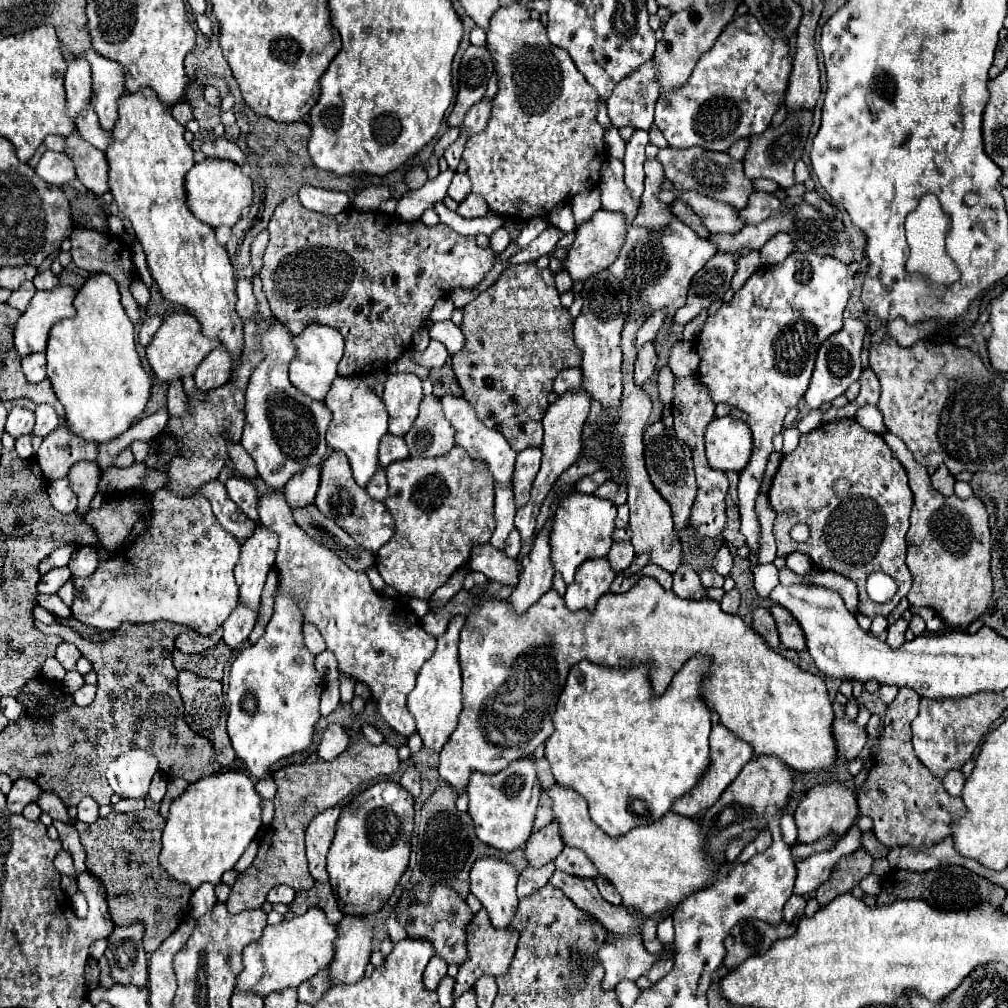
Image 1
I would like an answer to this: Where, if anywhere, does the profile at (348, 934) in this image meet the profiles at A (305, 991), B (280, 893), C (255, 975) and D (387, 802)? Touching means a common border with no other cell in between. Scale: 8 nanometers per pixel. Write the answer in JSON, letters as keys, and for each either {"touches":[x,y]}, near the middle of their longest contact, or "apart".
{"A":{"touches":[328,977]},"B":"apart","C":{"touches":[334,945]},"D":{"touches":[354,914]}}

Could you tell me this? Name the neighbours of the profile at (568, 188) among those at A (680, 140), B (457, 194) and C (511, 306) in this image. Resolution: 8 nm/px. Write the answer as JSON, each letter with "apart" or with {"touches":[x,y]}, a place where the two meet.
{"A":"apart","B":{"touches":[469,180]},"C":"apart"}

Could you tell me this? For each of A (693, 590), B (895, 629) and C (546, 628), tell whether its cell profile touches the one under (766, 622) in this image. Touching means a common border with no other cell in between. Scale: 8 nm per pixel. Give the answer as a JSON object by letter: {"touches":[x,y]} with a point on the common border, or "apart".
{"A":"apart","B":"apart","C":{"touches":[762,637]}}

